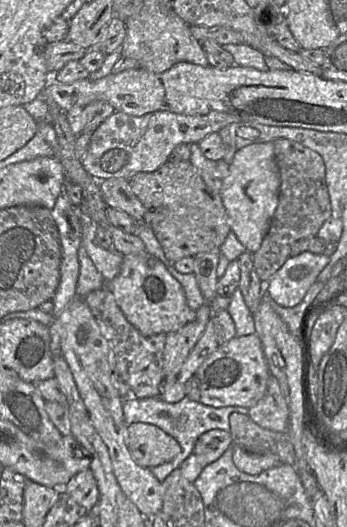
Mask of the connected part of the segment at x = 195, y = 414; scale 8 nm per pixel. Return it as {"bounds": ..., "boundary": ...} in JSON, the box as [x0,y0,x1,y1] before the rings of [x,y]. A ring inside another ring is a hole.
{"bounds":[122,396,248,482],"boundary":[[[158,396],[141,399],[123,398],[122,411],[126,424],[141,422],[155,425],[179,443],[181,451],[172,460],[148,468],[159,482],[162,482],[173,470],[179,468],[180,464],[193,453],[195,442],[200,435],[213,429],[222,429],[229,432],[229,416],[232,413],[248,414],[248,408],[245,407],[228,406],[215,408],[193,401],[187,396],[175,403],[168,403]]]}

